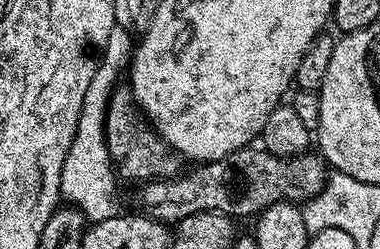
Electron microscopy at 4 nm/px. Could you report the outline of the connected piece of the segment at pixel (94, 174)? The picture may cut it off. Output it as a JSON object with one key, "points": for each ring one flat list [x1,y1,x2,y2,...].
{"points":[[99,68,89,82,88,91,84,94,81,112,78,117,77,131,74,133,69,152,65,156,64,167,61,169,59,197,63,197,76,207,87,221,103,222,117,217,118,210,112,200,114,194,114,174,112,172,112,149,108,145,106,132,106,114,110,112,113,93,120,77,114,70]]}

